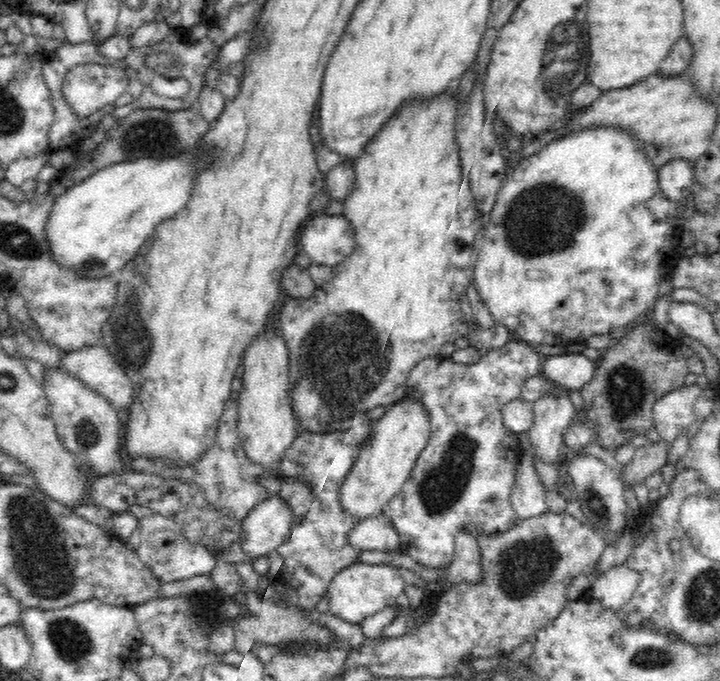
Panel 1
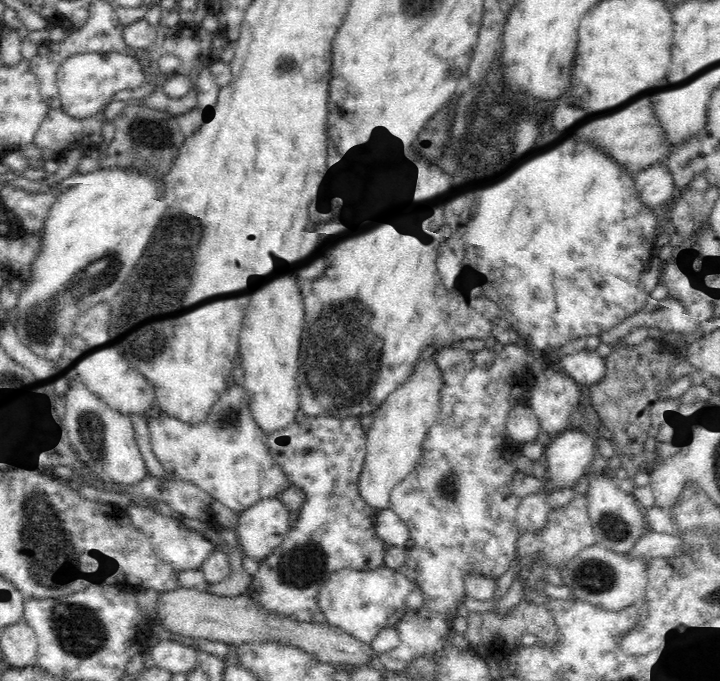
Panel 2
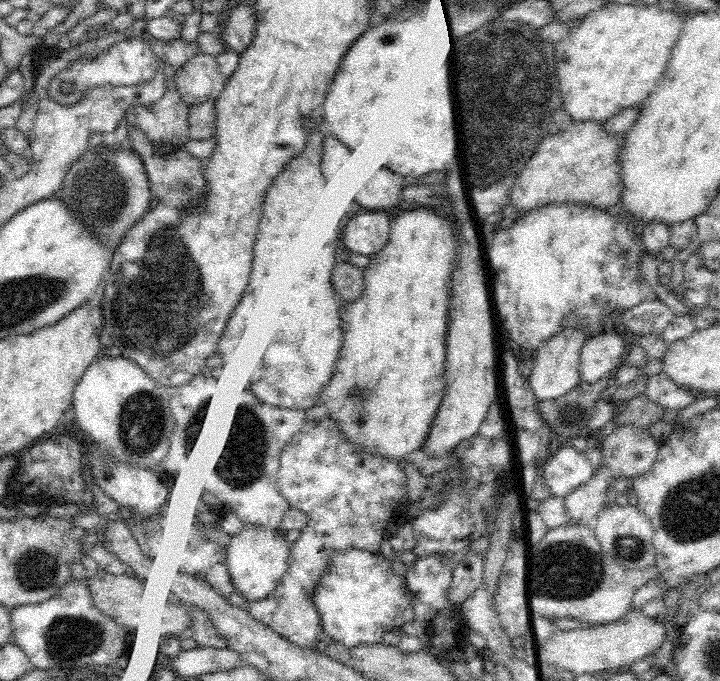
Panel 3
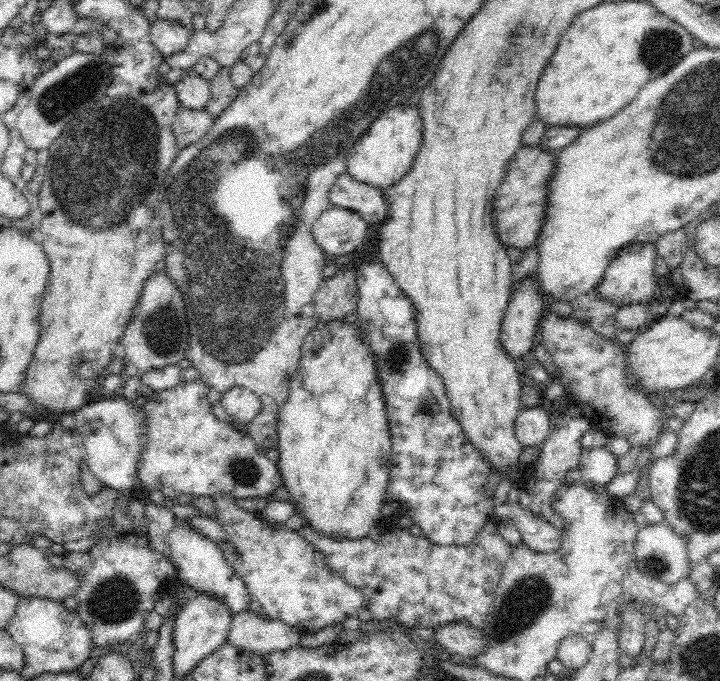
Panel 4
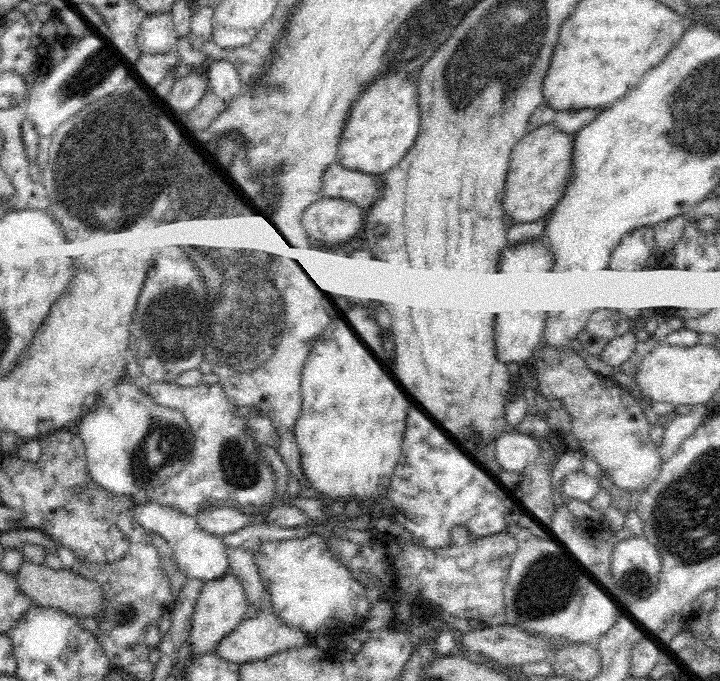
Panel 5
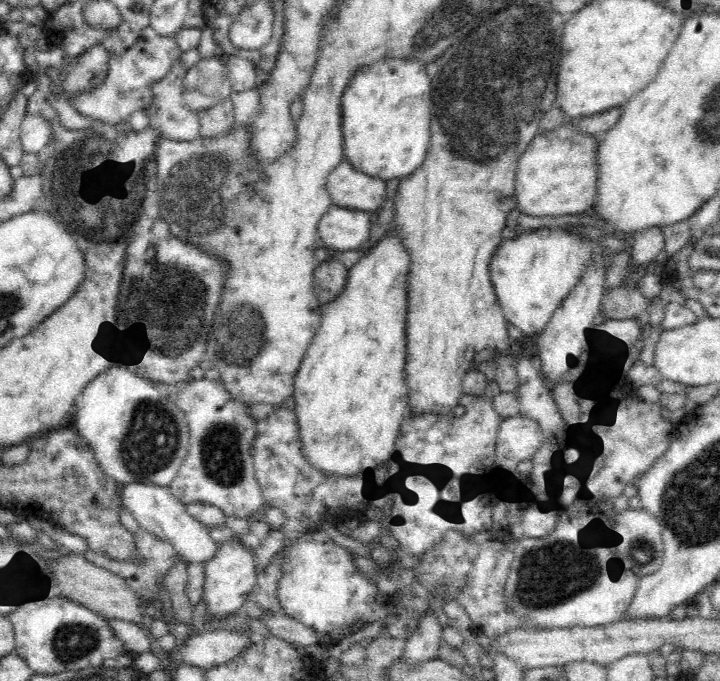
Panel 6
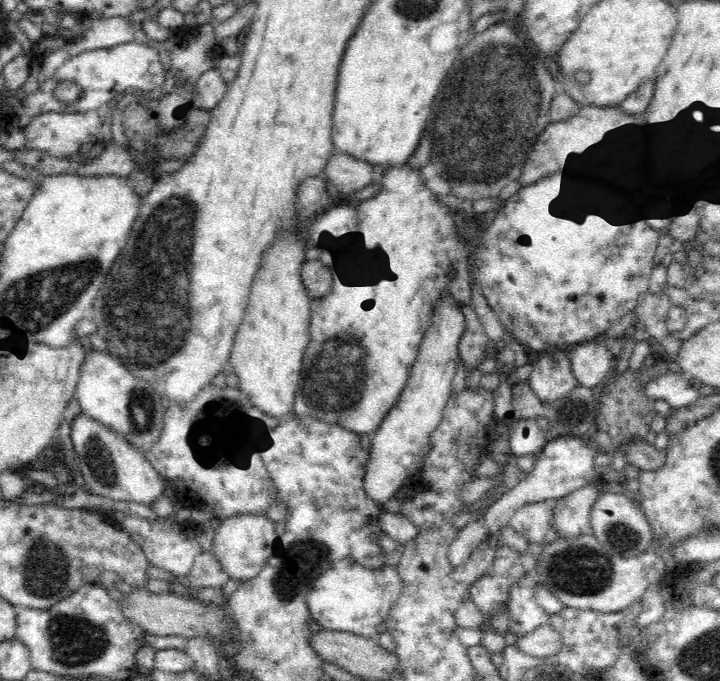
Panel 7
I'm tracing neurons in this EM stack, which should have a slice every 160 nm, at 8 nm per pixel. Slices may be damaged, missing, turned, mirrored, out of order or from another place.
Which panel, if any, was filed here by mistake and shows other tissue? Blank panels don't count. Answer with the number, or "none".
none

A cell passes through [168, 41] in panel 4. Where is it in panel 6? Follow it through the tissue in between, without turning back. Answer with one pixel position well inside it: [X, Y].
[168, 15]

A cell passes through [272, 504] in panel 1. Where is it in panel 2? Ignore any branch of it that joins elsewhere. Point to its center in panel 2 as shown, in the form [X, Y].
[261, 527]

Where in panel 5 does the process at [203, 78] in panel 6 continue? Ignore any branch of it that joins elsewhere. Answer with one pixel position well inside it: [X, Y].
[188, 91]

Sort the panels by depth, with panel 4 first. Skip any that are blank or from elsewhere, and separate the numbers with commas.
4, 5, 6, 3, 7, 2, 1

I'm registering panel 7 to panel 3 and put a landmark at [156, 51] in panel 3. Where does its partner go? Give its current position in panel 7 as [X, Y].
[163, 57]

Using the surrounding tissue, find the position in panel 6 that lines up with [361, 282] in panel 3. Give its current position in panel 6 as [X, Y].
[336, 278]

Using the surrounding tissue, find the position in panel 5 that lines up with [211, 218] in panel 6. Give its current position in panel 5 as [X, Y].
[224, 194]

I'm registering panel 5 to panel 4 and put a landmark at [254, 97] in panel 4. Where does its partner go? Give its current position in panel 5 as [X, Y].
[241, 98]

